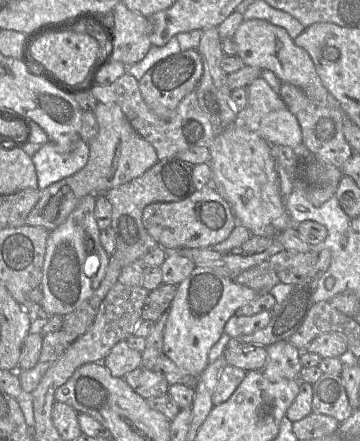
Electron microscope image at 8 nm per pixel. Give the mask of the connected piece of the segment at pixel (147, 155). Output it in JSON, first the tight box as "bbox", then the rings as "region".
{"bbox":[26,102,159,232],"region":[[[98,102],[93,113],[99,130],[88,143],[88,162],[75,174],[40,191],[38,202],[26,218],[27,225],[41,226],[49,232],[53,231],[67,219],[84,196],[104,194],[112,188],[141,176],[159,161],[154,147],[132,128],[117,104]]]}

